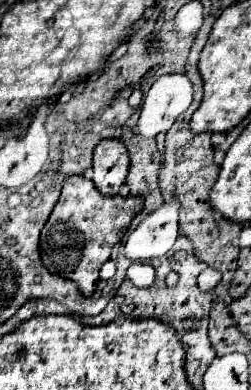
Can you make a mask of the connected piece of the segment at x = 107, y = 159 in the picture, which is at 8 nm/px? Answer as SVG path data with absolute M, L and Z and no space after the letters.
M101 140L93 156L93 184L99 192L115 196L125 182L129 172L129 152L127 146L117 140Z

